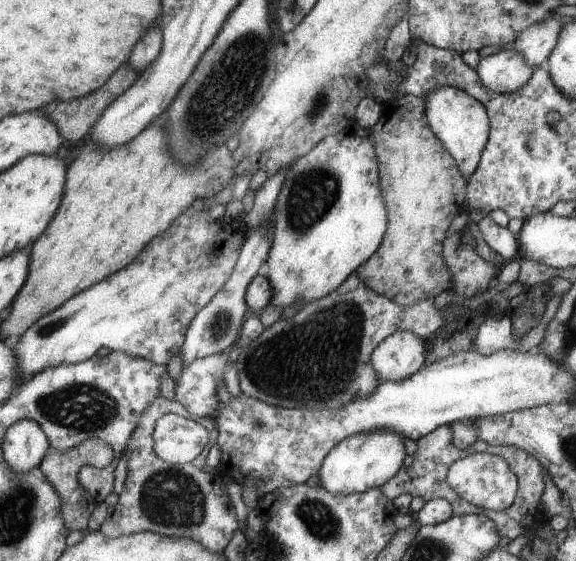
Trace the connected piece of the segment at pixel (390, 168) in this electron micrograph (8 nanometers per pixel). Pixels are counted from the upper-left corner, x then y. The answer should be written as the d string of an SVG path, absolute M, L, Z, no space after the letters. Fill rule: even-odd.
M402 95L381 103L382 116L373 126L381 194L387 208L387 229L375 253L355 271L362 284L409 307L451 290L442 242L450 223L465 212L467 182L452 155L432 132L425 115L425 100Z

